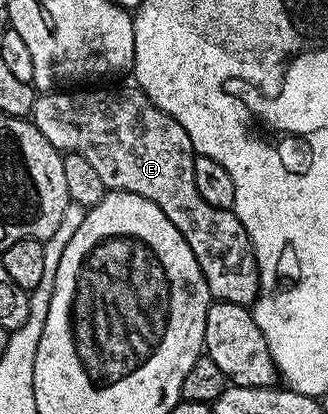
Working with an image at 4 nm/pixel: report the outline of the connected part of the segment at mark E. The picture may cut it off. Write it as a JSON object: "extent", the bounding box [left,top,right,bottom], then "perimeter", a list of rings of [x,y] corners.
{"extent":[31,86,261,306],"perimeter":[[[93,86],[88,90],[58,90],[40,93],[33,101],[31,122],[37,127],[39,134],[43,134],[43,138],[47,138],[47,142],[51,142],[51,146],[55,146],[58,152],[62,154],[77,152],[83,158],[87,158],[87,162],[91,162],[91,166],[99,174],[99,178],[103,178],[106,189],[139,194],[143,198],[155,202],[155,206],[159,206],[159,210],[163,210],[163,214],[167,214],[167,218],[171,218],[171,222],[179,230],[179,234],[183,234],[187,246],[191,246],[191,254],[195,254],[195,258],[199,262],[199,270],[203,270],[203,278],[209,287],[209,295],[214,301],[222,300],[223,302],[235,302],[246,306],[252,305],[261,290],[261,283],[259,282],[257,259],[253,253],[251,238],[247,234],[247,230],[243,230],[243,222],[239,222],[239,218],[233,211],[227,208],[216,208],[211,206],[211,202],[203,202],[203,198],[199,198],[199,190],[195,186],[195,170],[193,169],[195,153],[191,138],[187,138],[187,130],[183,130],[183,126],[179,126],[179,122],[175,122],[175,118],[171,118],[163,110],[156,108],[151,102],[151,98],[147,98],[147,94],[143,94],[140,88],[136,86],[130,86],[130,88],[109,87],[113,86]]]}

